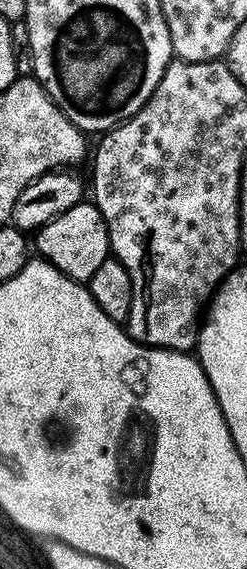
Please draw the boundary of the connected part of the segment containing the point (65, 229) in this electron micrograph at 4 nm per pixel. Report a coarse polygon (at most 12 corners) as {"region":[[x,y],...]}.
{"region":[[94,202],[33,235],[38,258],[86,284],[109,257]]}

